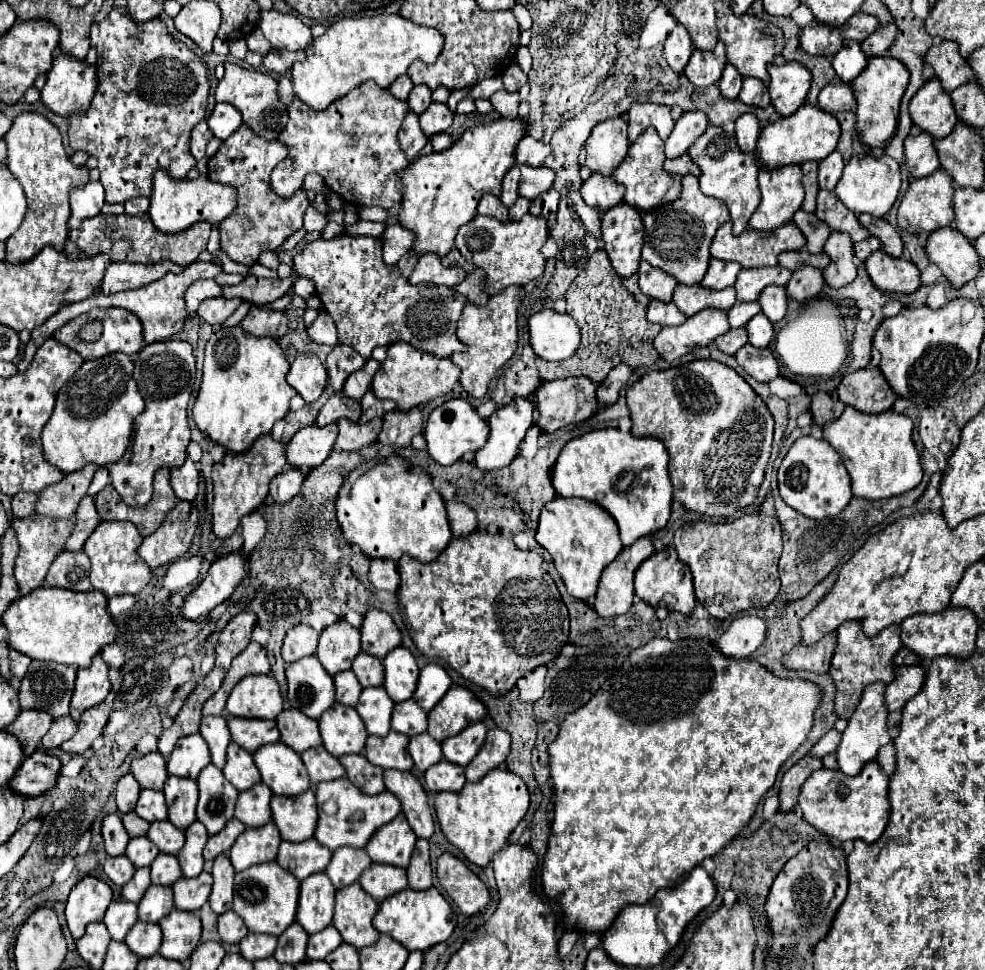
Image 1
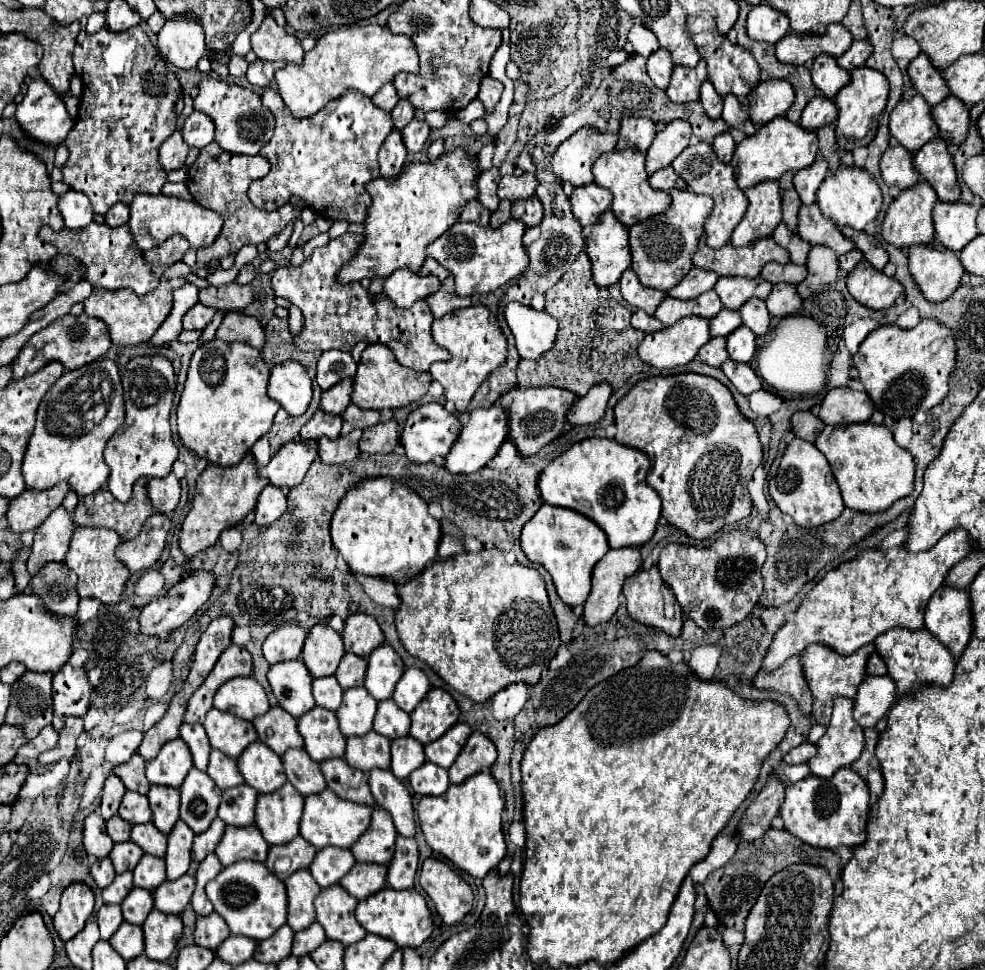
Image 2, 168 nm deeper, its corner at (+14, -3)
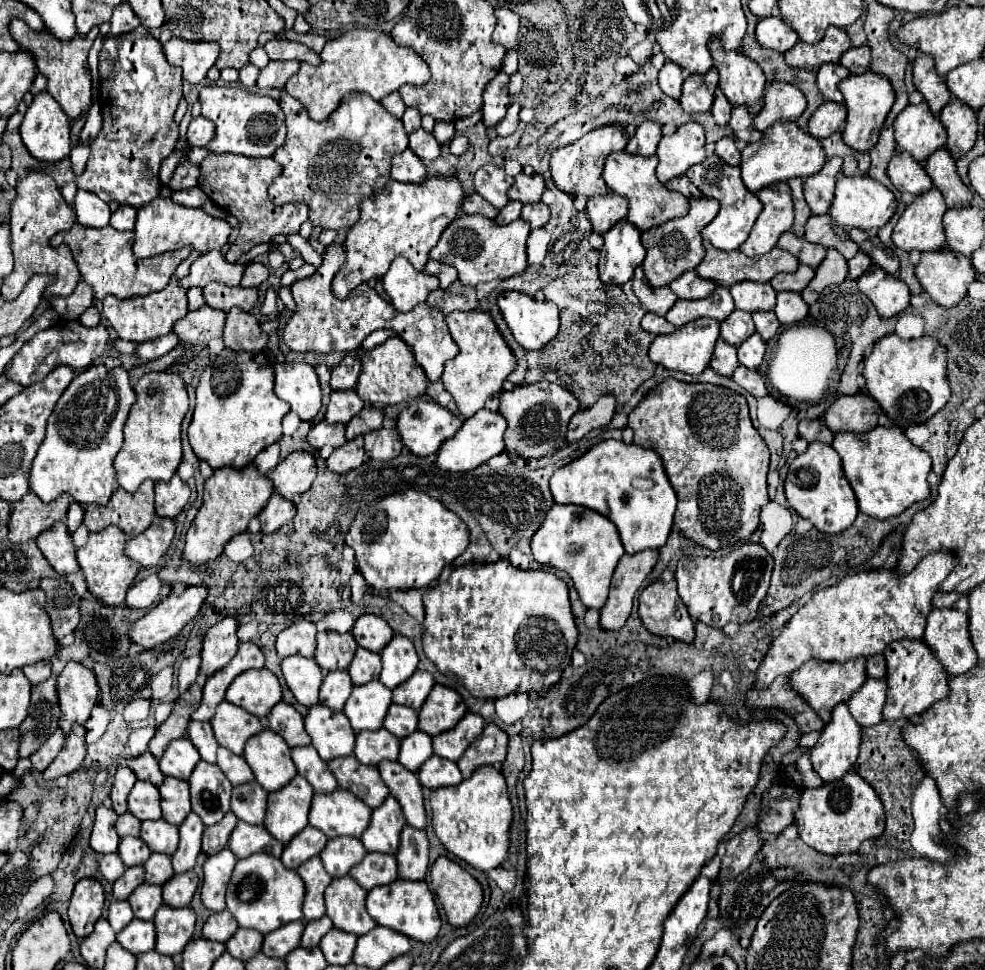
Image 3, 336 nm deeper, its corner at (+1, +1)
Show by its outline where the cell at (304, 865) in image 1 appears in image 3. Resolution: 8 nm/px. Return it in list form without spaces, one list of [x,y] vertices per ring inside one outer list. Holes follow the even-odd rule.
[[[306,826],[298,836],[294,836],[282,852],[282,864],[290,870],[296,870],[300,864],[304,864],[306,860],[310,860],[312,856],[318,856],[322,852],[322,848],[326,846],[328,838],[322,836],[320,830],[316,830],[314,826]]]

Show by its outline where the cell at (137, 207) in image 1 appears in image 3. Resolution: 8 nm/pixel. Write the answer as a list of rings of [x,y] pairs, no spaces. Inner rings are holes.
[[[120,206],[110,218],[110,226],[116,230],[132,230],[134,222],[136,222],[136,208],[130,206]]]

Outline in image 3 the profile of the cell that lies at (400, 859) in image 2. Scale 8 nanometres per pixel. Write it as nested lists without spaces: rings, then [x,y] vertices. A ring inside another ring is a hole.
[[[404,826],[396,854],[398,876],[404,880],[424,880],[428,872],[428,838],[424,830]]]

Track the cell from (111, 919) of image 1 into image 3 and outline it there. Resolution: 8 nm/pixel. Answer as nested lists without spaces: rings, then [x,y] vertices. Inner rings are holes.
[[[116,900],[116,902],[110,904],[110,908],[108,908],[108,922],[110,922],[114,932],[120,932],[132,918],[134,918],[134,914],[132,914],[132,908],[130,908],[128,902],[118,902]]]

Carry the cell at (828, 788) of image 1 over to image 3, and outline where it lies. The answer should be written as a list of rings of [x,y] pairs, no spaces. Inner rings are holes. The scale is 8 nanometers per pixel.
[[[850,770],[842,780],[834,784],[822,784],[820,788],[806,788],[800,796],[800,808],[794,814],[800,838],[822,854],[852,854],[858,852],[860,844],[872,836],[884,832],[884,808],[878,794],[858,772]]]

